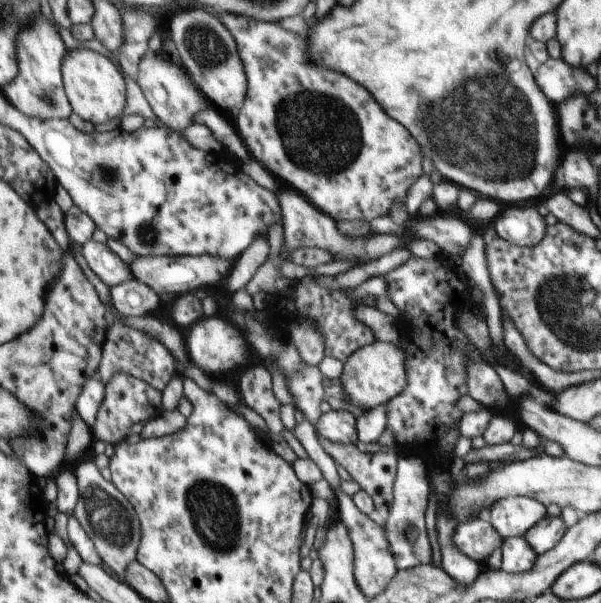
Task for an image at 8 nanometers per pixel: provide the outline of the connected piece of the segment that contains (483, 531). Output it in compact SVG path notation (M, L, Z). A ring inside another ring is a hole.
M482 517L458 524L452 542L460 552L486 566L493 551L504 544L504 538L486 517Z

